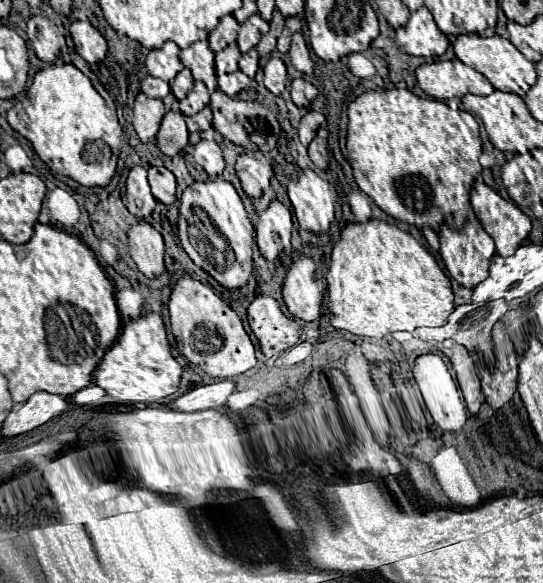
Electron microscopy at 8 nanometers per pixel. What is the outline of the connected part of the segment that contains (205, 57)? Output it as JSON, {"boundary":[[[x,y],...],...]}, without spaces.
{"boundary":[[[197,41],[189,45],[187,49],[181,49],[179,59],[181,63],[191,69],[193,77],[197,81],[203,81],[209,91],[217,89],[217,75],[215,75],[215,61],[213,61],[213,51],[209,49],[207,41]]]}

